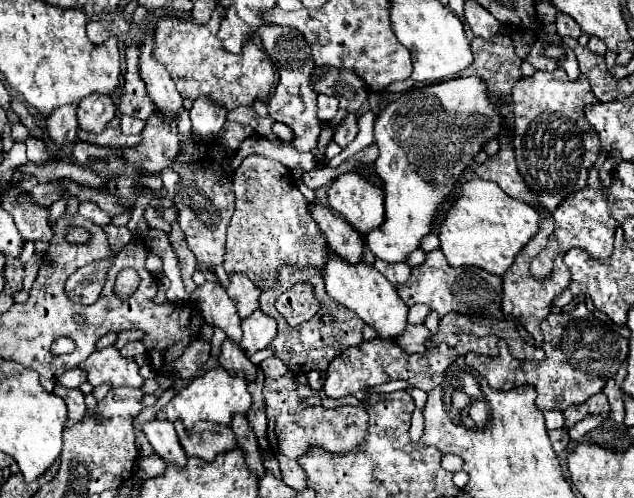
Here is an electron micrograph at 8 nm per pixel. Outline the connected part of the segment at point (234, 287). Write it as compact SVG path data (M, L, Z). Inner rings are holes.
M229 275L227 293L233 299L241 319L249 317L259 307L259 289L253 285L253 281L247 279L247 275Z

